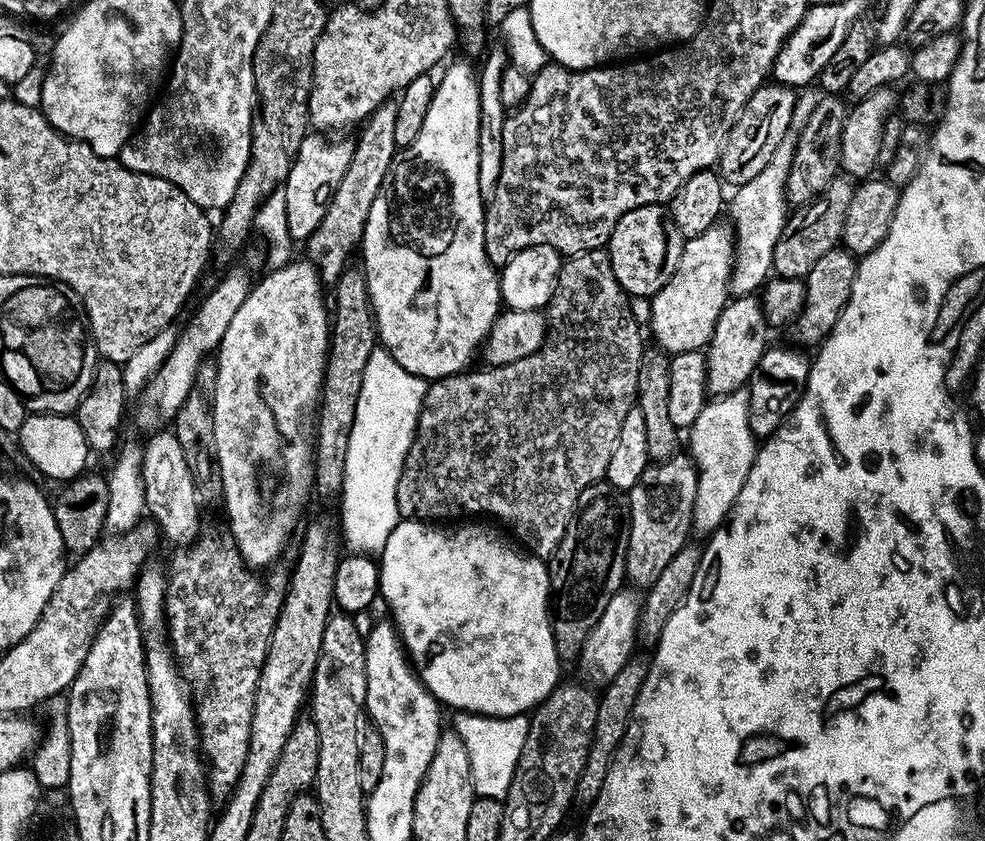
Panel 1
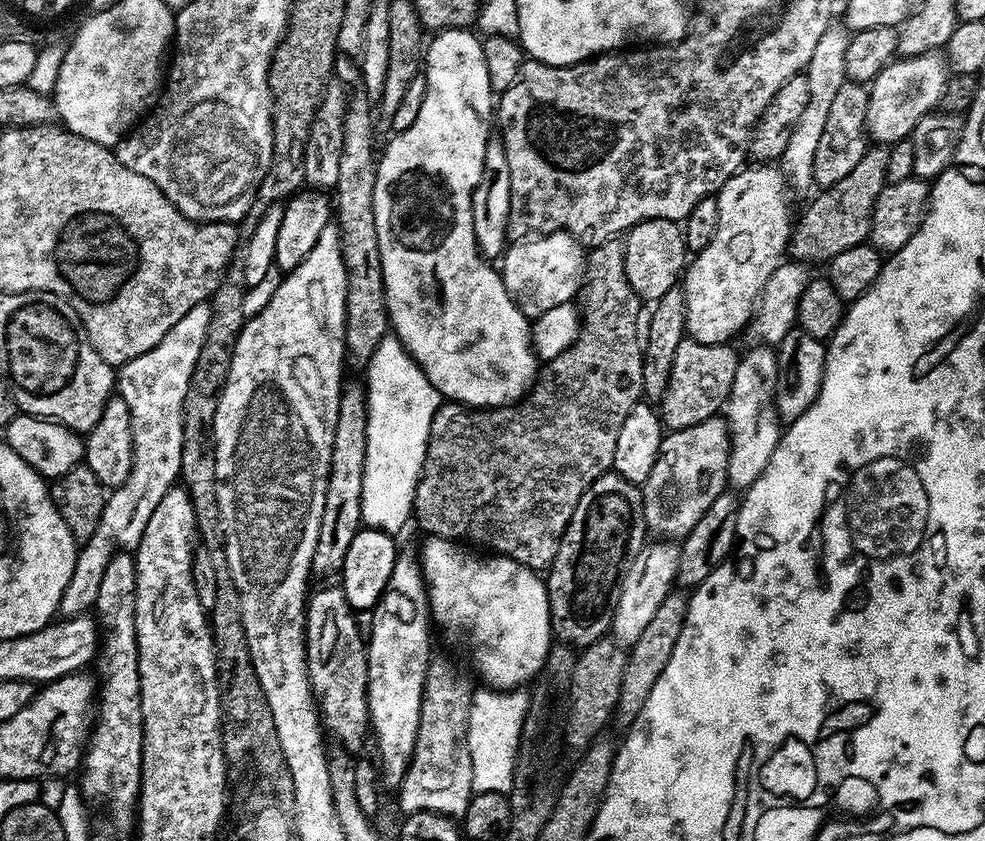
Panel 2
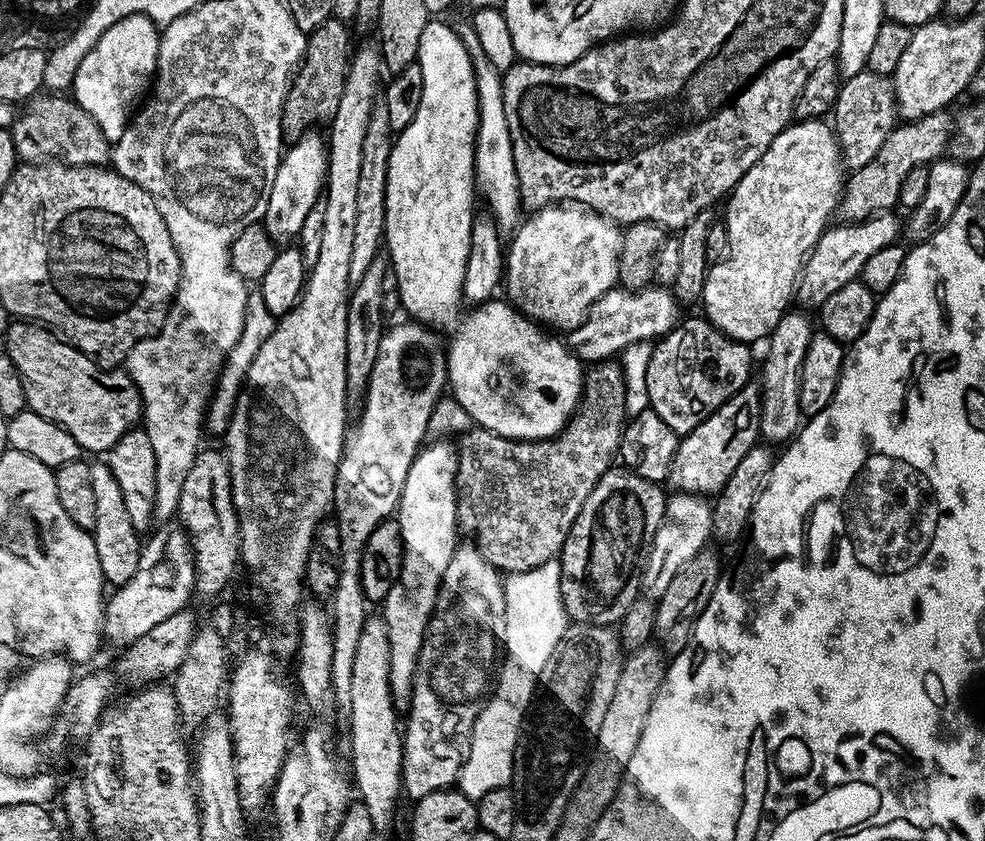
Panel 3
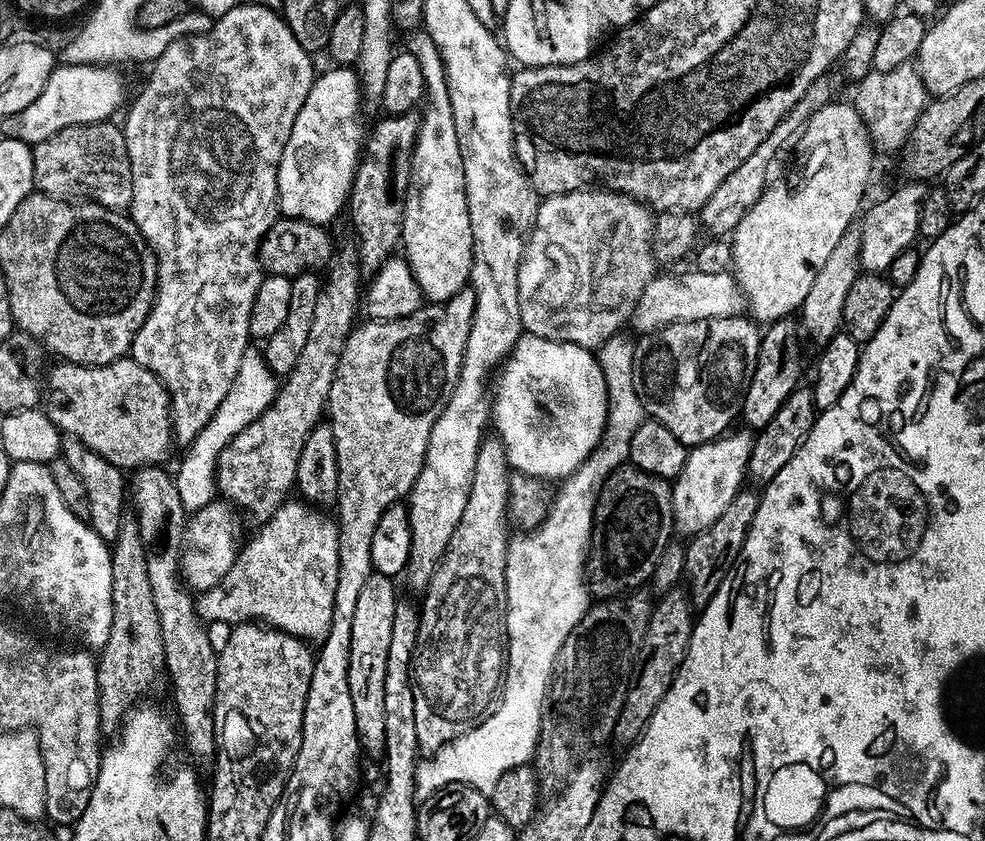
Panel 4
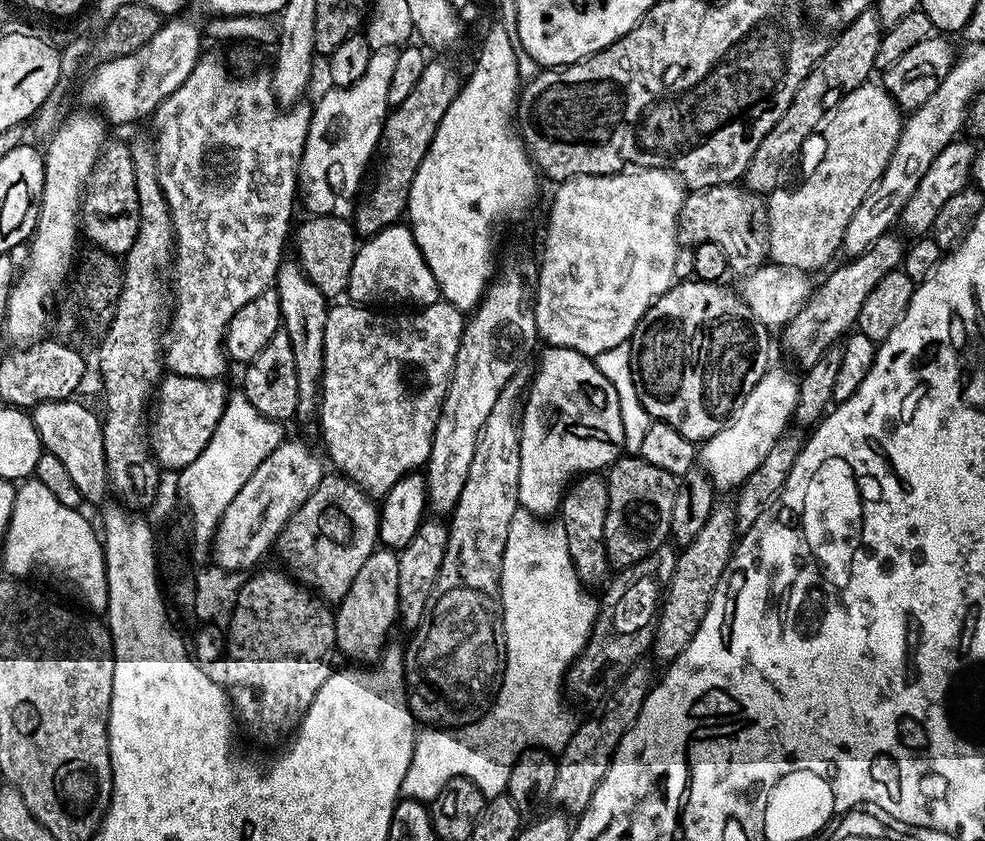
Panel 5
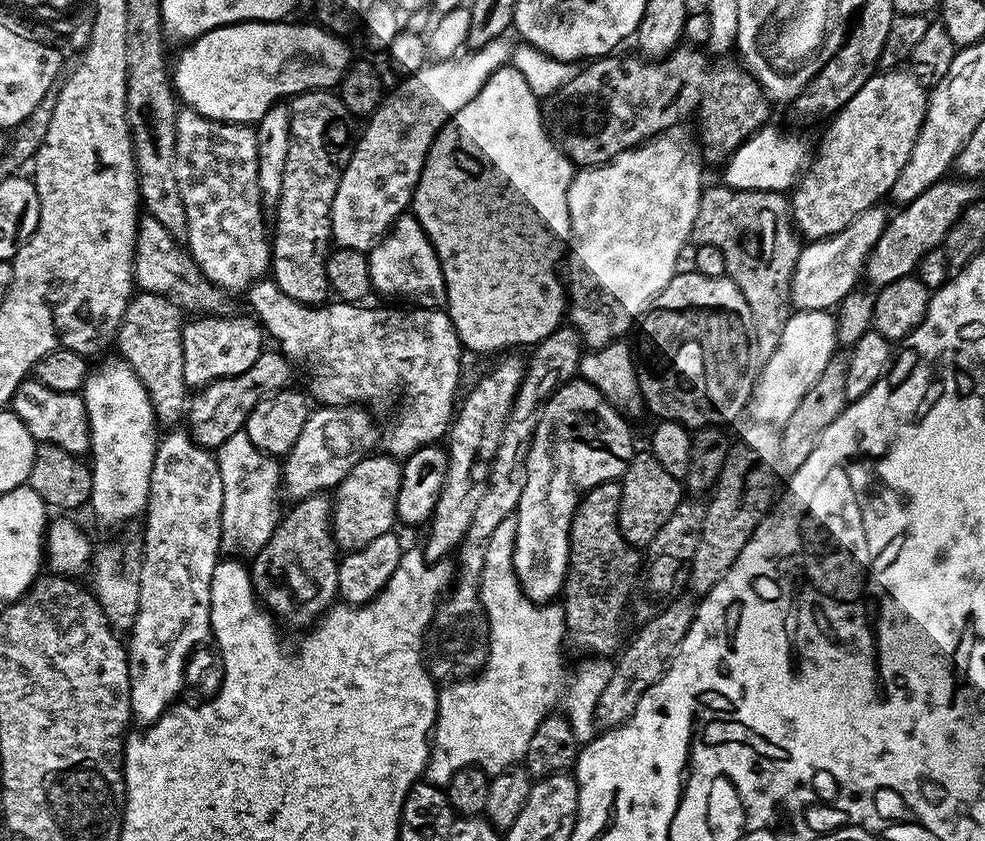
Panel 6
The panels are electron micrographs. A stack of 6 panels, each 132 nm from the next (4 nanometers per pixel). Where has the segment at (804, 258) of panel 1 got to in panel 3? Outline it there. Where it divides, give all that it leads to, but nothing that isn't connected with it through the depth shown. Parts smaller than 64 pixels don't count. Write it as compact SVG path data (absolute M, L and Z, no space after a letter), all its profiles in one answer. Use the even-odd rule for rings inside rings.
M948 110L897 123L886 142L882 142L878 154L874 154L866 166L855 169L845 179L838 209L838 216L841 216L839 219L845 224L860 224L880 212L893 211L900 203L900 191L906 174L910 174L914 166L931 165L933 160L941 159L947 153L953 123L953 113Z

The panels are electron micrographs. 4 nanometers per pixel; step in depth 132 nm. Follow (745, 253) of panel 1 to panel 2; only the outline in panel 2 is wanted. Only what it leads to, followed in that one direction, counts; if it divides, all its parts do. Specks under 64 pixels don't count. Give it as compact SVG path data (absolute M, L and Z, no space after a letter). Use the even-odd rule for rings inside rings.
M833 23L822 34L814 55L806 69L808 85L810 86L810 102L806 104L806 111L790 134L790 142L786 142L786 150L782 157L782 168L790 181L791 187L813 187L812 171L814 170L814 154L818 154L818 146L822 142L822 130L826 130L826 118L830 115L830 105L846 82L846 46L848 45L849 29L843 23Z

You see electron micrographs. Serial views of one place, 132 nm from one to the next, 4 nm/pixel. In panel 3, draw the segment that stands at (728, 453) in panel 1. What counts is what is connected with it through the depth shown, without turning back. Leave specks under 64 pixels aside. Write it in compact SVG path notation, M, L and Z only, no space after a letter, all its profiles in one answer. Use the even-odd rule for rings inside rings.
M789 310L774 326L771 336L767 337L768 353L764 356L764 369L760 372L758 383L760 390L760 432L763 439L784 440L788 442L795 437L802 427L800 412L800 367L806 358L806 350L810 346L814 329L804 312Z

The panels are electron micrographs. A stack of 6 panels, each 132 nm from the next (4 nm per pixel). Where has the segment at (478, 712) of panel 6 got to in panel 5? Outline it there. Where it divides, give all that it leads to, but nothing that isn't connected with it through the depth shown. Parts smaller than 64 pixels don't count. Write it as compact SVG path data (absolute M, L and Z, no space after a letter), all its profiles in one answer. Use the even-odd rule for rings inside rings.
M522 507L517 508L514 518L510 518L510 534L502 554L500 575L500 607L504 610L504 671L488 711L473 724L462 728L421 727L416 734L414 754L406 770L406 778L402 778L401 797L431 802L448 780L459 776L474 782L486 798L503 796L508 791L510 770L527 748L546 748L553 754L559 754L576 731L577 721L572 721L567 706L560 704L560 692L562 696L566 673L572 661L583 652L592 633L598 600L588 593L591 591L580 583L574 570L564 525L548 523L552 522L545 522Z

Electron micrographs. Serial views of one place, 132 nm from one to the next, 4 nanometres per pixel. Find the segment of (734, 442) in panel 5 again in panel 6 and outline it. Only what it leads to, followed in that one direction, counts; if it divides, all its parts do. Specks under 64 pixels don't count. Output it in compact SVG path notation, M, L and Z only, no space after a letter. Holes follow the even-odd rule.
M793 311L778 338L778 346L763 361L756 386L752 391L750 412L762 424L783 426L786 418L794 414L798 402L802 402L806 390L818 382L818 374L826 370L826 362L837 355L836 317L831 311Z

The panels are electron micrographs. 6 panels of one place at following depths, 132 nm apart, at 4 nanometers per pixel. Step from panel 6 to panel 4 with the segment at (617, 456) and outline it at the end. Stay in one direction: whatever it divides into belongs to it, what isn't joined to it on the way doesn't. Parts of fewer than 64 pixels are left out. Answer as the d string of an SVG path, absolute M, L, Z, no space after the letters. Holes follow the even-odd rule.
M521 334L516 345L513 346L511 352L504 359L503 364L500 365L495 380L494 391L490 396L490 420L493 425L496 423L495 435L504 444L509 469L515 470L521 476L538 476L545 482L553 482L552 480L560 482L576 472L580 463L596 448L596 443L602 438L604 427L608 421L608 395L606 394L606 382L600 369L599 359L589 349L577 344L567 344L561 340Z

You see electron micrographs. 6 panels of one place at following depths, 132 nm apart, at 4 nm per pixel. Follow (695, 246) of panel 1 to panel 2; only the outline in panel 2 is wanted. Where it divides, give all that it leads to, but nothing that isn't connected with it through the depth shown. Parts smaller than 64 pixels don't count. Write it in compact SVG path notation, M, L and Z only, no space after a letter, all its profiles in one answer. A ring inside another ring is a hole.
M745 166L736 172L724 183L716 196L718 202L718 230L714 230L714 238L710 242L710 246L706 246L701 252L695 253L691 257L690 263L687 265L686 271L682 276L682 287L684 289L684 297L686 298L686 332L689 337L703 344L728 344L731 341L731 336L736 336L745 331L748 327L749 320L754 315L754 309L759 301L760 293L763 292L766 282L770 278L770 274L774 274L774 270L782 263L783 254L790 244L790 237L794 227L794 212L788 207L791 206L792 200L788 197L790 193L790 184L786 179L785 173L776 166Z

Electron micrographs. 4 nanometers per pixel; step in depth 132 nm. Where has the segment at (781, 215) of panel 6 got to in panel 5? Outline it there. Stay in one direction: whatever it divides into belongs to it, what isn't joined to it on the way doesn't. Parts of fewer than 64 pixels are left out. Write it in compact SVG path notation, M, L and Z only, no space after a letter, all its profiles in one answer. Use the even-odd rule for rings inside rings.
M736 184L689 191L678 214L676 238L685 248L714 242L714 246L722 246L722 250L726 250L728 267L733 273L753 272L769 259L768 205L765 197Z

